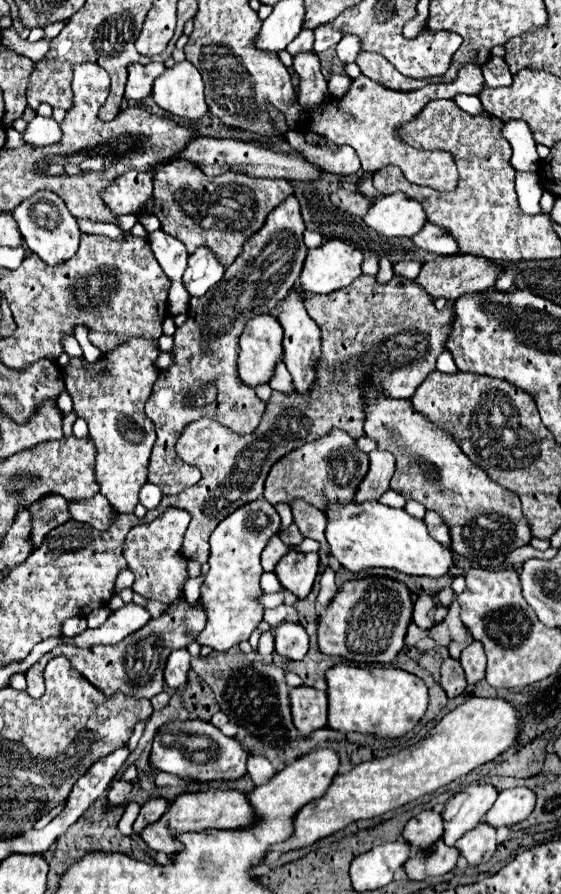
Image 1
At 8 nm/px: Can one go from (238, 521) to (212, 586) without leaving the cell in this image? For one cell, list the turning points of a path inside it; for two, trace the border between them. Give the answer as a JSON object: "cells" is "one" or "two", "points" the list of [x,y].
{"cells":"one","points":[[238,554],[217,584]]}

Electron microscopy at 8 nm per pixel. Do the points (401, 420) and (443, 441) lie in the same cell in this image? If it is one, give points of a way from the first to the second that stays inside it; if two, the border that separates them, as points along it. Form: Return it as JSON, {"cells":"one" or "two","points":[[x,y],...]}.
{"cells":"one","points":[[419,436]]}

